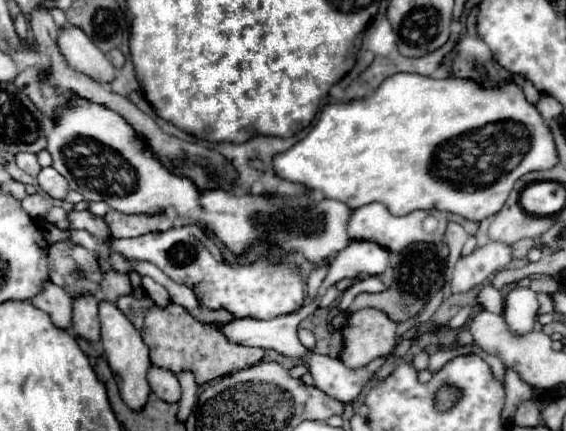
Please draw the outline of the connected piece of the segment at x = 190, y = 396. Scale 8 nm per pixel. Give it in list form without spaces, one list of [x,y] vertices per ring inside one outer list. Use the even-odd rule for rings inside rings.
[[[184,370],[184,372],[180,372],[178,374],[178,380],[180,380],[180,386],[182,386],[182,402],[180,402],[180,406],[182,406],[182,410],[192,410],[192,406],[194,406],[194,402],[196,402],[196,390],[198,390],[198,384],[196,384],[196,380],[194,380],[194,376],[192,376],[192,372],[190,370]]]

